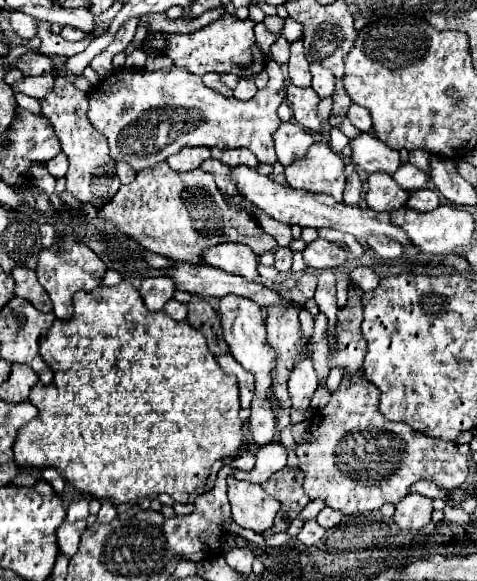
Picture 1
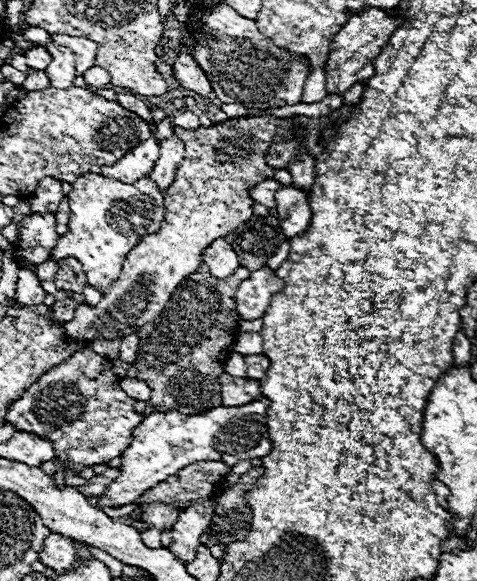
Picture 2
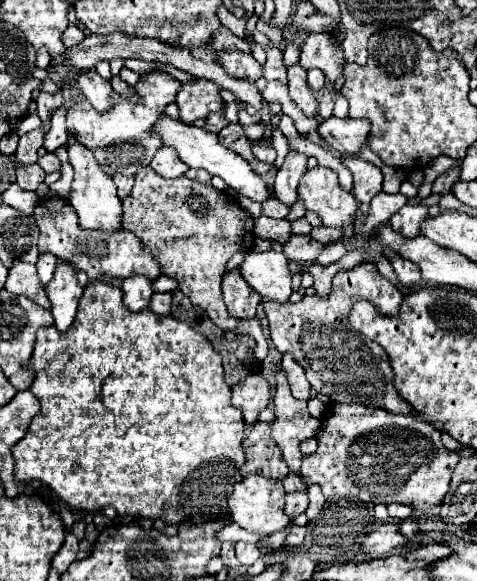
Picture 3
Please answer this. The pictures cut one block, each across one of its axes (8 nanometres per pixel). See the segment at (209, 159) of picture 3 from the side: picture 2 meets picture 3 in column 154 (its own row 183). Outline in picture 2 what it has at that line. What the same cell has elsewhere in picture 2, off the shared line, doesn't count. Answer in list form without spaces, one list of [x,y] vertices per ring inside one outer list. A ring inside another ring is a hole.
[[[154,136],[140,142],[136,148],[132,148],[128,154],[124,154],[114,166],[102,166],[102,176],[120,180],[124,184],[134,184],[136,180],[148,176],[158,160],[160,144]]]

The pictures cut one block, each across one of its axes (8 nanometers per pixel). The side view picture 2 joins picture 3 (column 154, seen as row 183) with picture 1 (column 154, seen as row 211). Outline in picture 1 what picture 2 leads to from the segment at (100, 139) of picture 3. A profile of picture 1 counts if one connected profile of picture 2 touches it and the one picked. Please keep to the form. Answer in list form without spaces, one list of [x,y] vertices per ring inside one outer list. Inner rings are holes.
[[[274,60],[266,62],[266,72],[270,76],[266,88],[242,102],[204,86],[202,78],[184,72],[184,68],[156,72],[116,70],[90,92],[88,118],[92,126],[106,136],[110,158],[114,162],[124,160],[136,172],[166,160],[184,146],[244,146],[256,154],[260,164],[274,164],[276,152],[272,148],[272,136],[282,124],[276,110],[284,100],[286,82],[280,64]]]

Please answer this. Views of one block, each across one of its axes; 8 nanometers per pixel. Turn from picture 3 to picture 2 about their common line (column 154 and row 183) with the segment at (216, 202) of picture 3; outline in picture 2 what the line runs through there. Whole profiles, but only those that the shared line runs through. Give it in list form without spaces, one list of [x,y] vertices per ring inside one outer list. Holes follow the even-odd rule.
[[[266,114],[230,118],[222,124],[196,130],[174,126],[174,136],[184,140],[186,154],[164,200],[166,224],[156,234],[146,236],[128,254],[118,280],[102,294],[94,310],[86,304],[76,308],[74,318],[64,324],[66,336],[74,342],[90,342],[98,336],[112,340],[138,332],[140,326],[154,320],[164,310],[176,286],[202,264],[202,252],[216,238],[226,236],[232,228],[252,218],[252,184],[274,176],[272,166],[266,164],[266,152],[276,128],[278,118]]]

